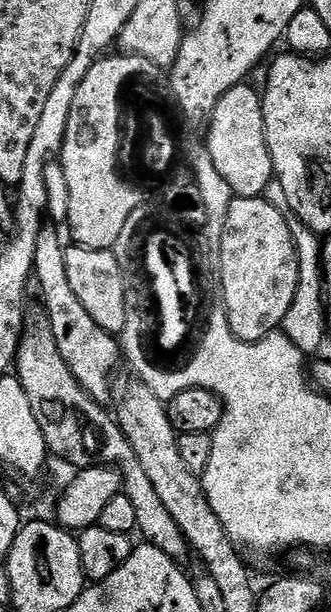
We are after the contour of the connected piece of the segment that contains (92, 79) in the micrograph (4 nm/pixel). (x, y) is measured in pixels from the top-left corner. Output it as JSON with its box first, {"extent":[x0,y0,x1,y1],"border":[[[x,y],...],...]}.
{"extent":[59,54,141,249],"border":[[[109,54],[97,60],[95,66],[91,66],[91,70],[87,70],[87,78],[85,78],[83,82],[79,82],[79,90],[75,90],[75,103],[71,106],[71,118],[67,118],[67,134],[65,135],[64,142],[61,143],[61,151],[59,153],[59,162],[63,166],[63,174],[67,174],[67,198],[69,199],[69,219],[67,221],[67,227],[69,227],[70,234],[73,235],[72,243],[82,248],[112,249],[133,210],[131,208],[133,199],[130,198],[130,195],[127,194],[127,190],[124,189],[120,181],[117,181],[112,174],[112,152],[115,150],[115,98],[119,94],[119,89],[121,89],[121,79],[124,76],[135,74],[135,70],[141,64],[141,57],[130,56],[128,54],[113,55],[114,54]]]}

